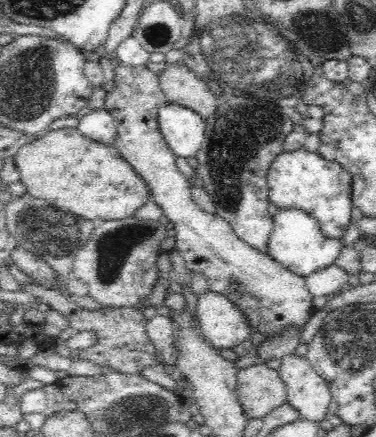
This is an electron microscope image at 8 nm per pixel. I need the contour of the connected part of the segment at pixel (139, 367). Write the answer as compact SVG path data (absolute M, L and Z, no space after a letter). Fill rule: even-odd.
M36 283L20 284L20 288L28 294L33 294L41 303L49 306L49 309L56 310L62 314L69 325L76 330L76 332L93 331L96 333L96 342L94 346L79 352L73 357L80 360L91 360L102 367L110 367L112 372L119 372L122 374L129 374L134 376L143 376L141 372L143 369L158 367L162 364L159 353L152 341L147 335L147 325L150 320L145 318L142 310L131 309L128 307L122 308L105 308L98 309L93 312L81 310L78 308L75 299L54 290L46 289L36 285Z

